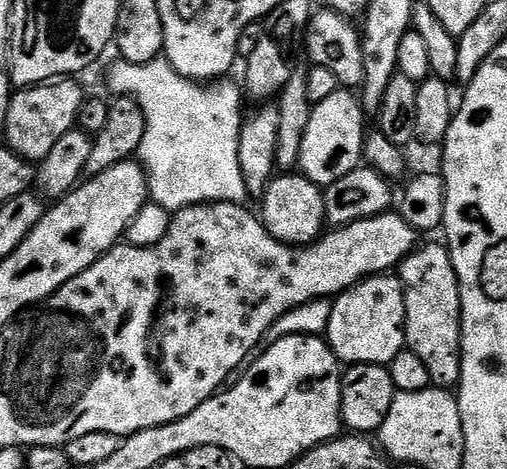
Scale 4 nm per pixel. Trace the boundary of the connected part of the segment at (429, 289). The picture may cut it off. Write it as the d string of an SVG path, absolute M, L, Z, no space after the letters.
M445 243L415 248L400 266L406 289L406 348L428 366L430 383L435 388L454 390L462 373L462 303L456 270Z

